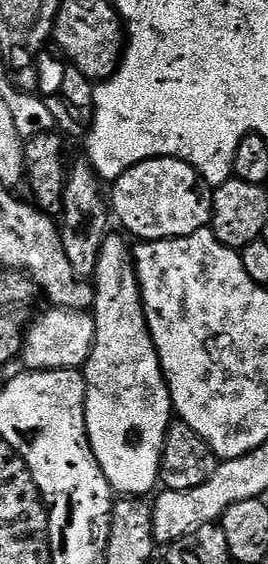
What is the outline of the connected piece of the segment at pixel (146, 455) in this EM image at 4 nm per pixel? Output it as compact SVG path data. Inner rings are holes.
M122 235L119 236L111 236L100 243L99 261L93 277L98 307L111 312L111 392L88 391L85 402L87 437L99 463L99 469L105 474L112 489L123 498L143 498L148 495L146 492L154 493L160 483L159 467L167 431L173 423L173 405L171 391L167 389L167 379L163 376L159 355L143 313L143 293L139 291L139 276L135 272L133 248L130 243L127 245L122 240Z

